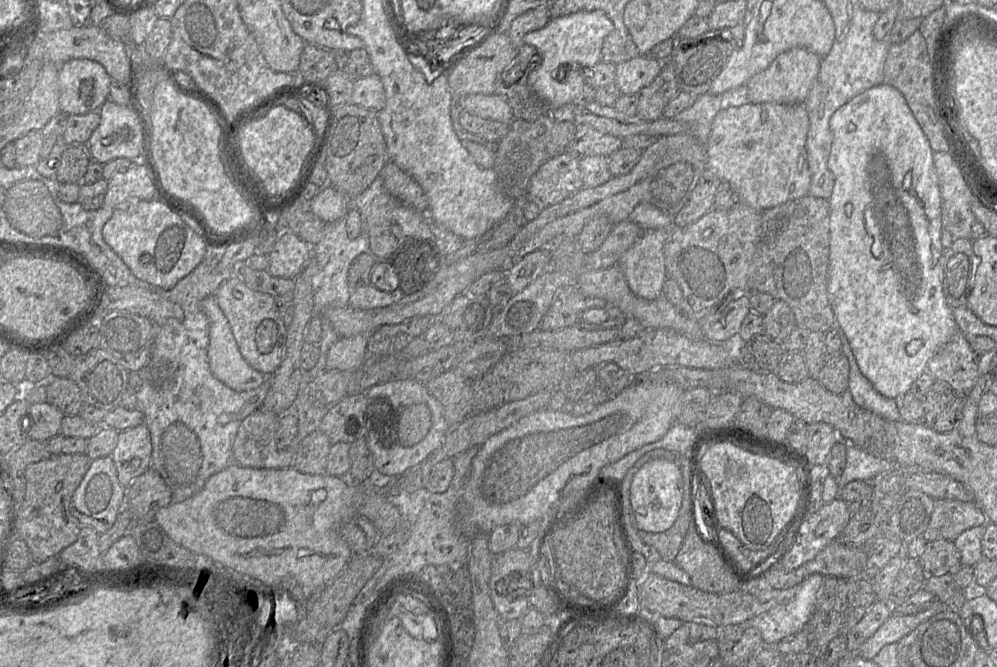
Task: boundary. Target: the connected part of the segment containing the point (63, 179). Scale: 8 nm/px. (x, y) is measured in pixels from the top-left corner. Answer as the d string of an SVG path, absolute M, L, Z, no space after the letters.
M86 143L67 144L56 173L56 180L62 183L81 183L91 160L91 153Z

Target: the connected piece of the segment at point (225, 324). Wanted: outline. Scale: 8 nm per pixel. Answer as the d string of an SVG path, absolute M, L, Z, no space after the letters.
M215 293L201 301L201 310L207 316L210 324L207 357L212 374L219 381L235 391L242 392L259 387L267 376L252 368L242 357L230 324L218 305Z

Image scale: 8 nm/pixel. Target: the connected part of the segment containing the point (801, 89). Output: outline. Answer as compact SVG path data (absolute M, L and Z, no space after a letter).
M803 47L779 54L762 72L751 77L744 86L744 98L750 103L804 103L816 80L822 57Z

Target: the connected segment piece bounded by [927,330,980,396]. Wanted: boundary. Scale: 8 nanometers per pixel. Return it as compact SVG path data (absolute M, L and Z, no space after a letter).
M959 330L928 361L927 370L966 396L980 377L977 354Z

